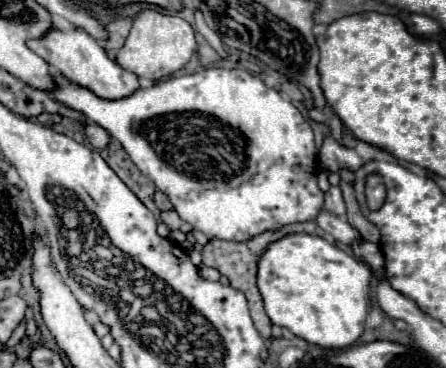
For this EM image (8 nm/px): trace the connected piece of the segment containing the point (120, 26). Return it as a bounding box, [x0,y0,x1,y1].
[104,17,132,53]

